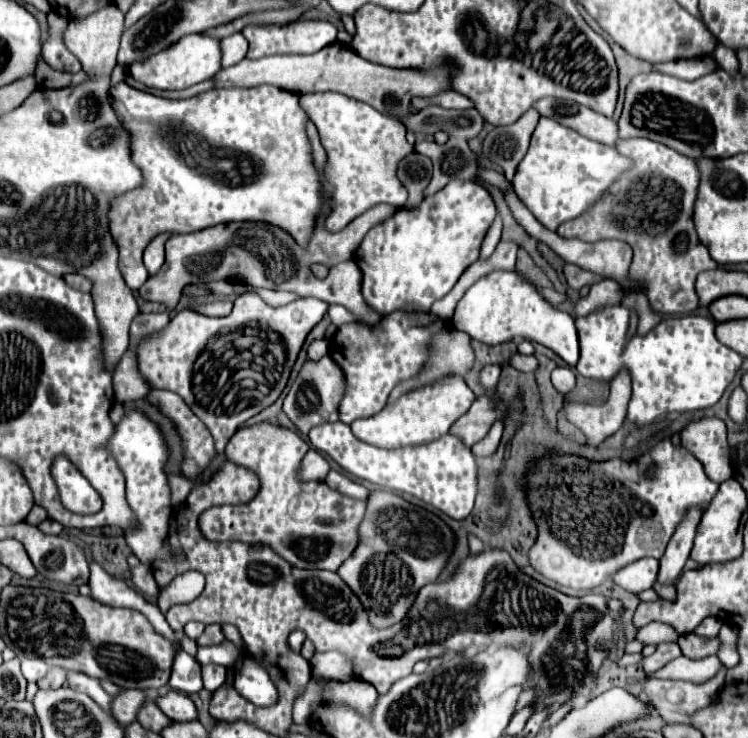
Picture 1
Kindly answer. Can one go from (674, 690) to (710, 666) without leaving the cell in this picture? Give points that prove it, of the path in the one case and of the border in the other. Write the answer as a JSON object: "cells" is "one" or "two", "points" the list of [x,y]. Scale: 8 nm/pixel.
{"cells":"two","points":[[650,677],[661,679],[687,680],[693,683],[704,683],[705,681],[708,681],[709,679],[716,677],[724,666]]}

